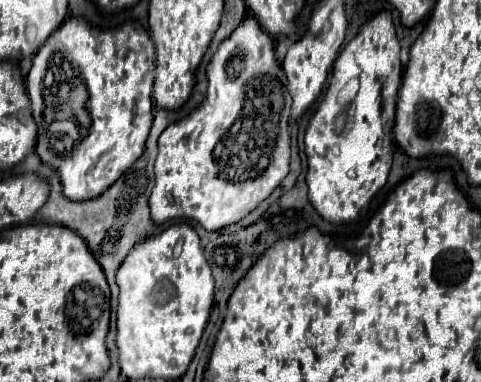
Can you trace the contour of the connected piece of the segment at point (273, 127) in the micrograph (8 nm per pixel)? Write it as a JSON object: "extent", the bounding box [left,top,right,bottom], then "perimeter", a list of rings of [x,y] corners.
{"extent":[150,18,292,232],"perimeter":[[[244,18],[230,38],[218,46],[206,68],[206,78],[208,90],[202,104],[186,118],[170,124],[158,138],[158,158],[154,164],[156,186],[150,194],[150,214],[156,224],[172,218],[184,218],[196,220],[208,232],[214,232],[242,220],[250,210],[266,200],[288,174],[288,118],[292,98],[288,92],[286,74],[274,56],[274,38],[258,26],[256,18]]]}

